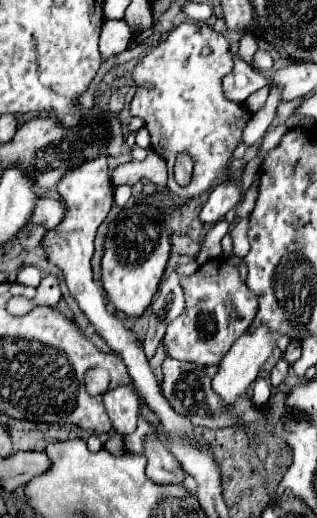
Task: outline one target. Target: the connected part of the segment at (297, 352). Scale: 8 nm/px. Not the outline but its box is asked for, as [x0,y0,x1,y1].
[283,339,301,365]

